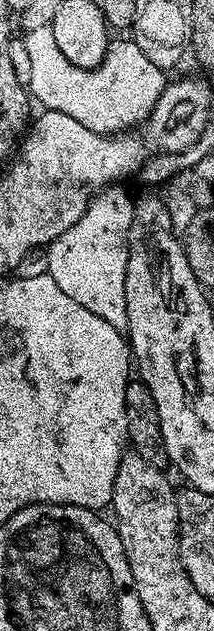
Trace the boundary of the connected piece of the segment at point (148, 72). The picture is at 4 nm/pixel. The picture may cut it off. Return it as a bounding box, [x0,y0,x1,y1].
[23,25,168,135]

